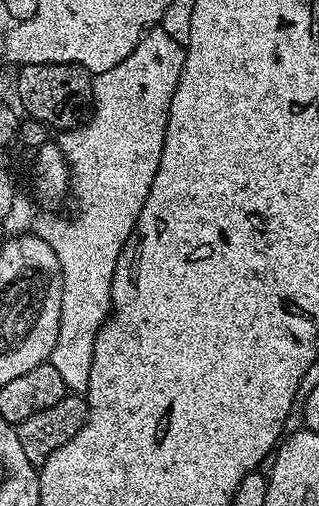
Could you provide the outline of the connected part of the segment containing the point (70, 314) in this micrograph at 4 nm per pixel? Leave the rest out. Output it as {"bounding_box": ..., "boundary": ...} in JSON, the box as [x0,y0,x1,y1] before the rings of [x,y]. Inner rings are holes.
{"bounding_box":[31,25,185,393],"boundary":[[[160,25],[150,27],[142,35],[139,45],[135,45],[135,49],[131,54],[119,65],[115,65],[115,69],[107,69],[103,73],[93,75],[93,98],[91,100],[91,112],[93,111],[93,116],[90,119],[88,116],[84,122],[70,130],[60,132],[59,146],[69,166],[68,186],[71,188],[71,191],[73,187],[73,203],[77,206],[77,212],[74,213],[73,219],[69,220],[60,219],[57,215],[41,215],[34,221],[31,231],[32,234],[39,236],[39,238],[51,247],[55,253],[55,257],[59,261],[59,269],[61,270],[59,333],[55,337],[53,352],[50,353],[47,361],[55,367],[56,372],[59,373],[59,377],[63,377],[63,385],[70,392],[83,393],[87,389],[87,381],[91,377],[91,353],[95,349],[95,337],[99,333],[101,326],[105,324],[106,319],[108,319],[111,310],[111,281],[115,273],[115,265],[119,261],[119,253],[123,253],[123,245],[127,241],[127,237],[131,237],[131,233],[135,229],[135,221],[139,221],[139,213],[143,209],[143,201],[147,201],[147,193],[151,189],[151,181],[155,181],[155,173],[159,169],[159,157],[163,153],[163,141],[167,133],[171,97],[179,85],[179,77],[181,76],[184,60],[185,47],[182,43],[175,41],[173,37],[167,37],[167,33]]]}

